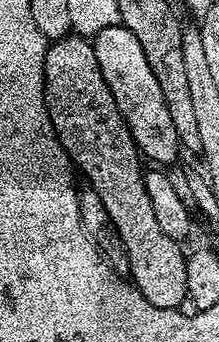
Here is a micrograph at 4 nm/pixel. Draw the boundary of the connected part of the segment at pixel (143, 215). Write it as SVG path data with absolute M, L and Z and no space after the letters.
M74 33L67 34L63 39L52 42L45 50L45 65L43 66L43 96L45 97L45 105L49 113L49 121L53 125L53 129L57 133L57 137L61 141L61 145L65 149L65 153L71 158L72 164L77 168L78 174L83 175L86 182L97 193L97 197L101 197L102 203L105 204L105 210L109 212L109 221L113 221L113 225L117 229L117 233L121 233L121 241L125 241L125 249L129 257L129 276L130 282L134 283L136 289L143 294L145 301L149 301L149 305L153 305L161 311L174 311L184 306L187 299L187 290L185 289L185 265L187 264L187 255L182 251L180 244L173 237L161 229L161 225L157 225L157 213L153 213L153 203L149 201L149 193L145 189L144 164L141 162L139 146L133 141L133 137L129 133L129 129L125 125L125 121L121 117L121 113L117 109L117 101L113 101L113 93L109 93L109 85L105 85L105 77L101 77L101 65L97 65L97 53L95 52L92 40L82 35Z

